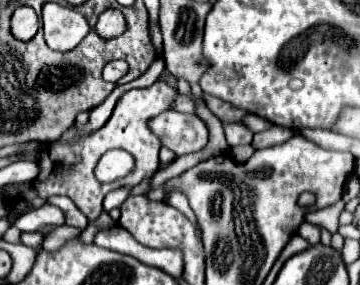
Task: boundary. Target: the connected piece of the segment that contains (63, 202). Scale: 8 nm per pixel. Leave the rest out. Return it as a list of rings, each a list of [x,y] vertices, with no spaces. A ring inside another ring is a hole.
[[[51,196],[49,200],[47,200],[49,204],[55,204],[55,206],[59,206],[61,210],[63,210],[63,214],[65,214],[65,224],[67,226],[75,226],[75,228],[85,228],[87,224],[89,224],[89,220],[87,220],[87,216],[85,214],[81,214],[81,210],[73,204],[73,200],[69,200],[67,196]]]

